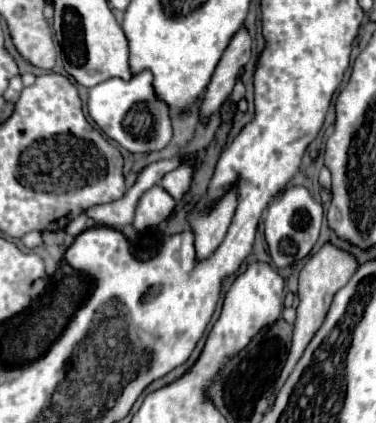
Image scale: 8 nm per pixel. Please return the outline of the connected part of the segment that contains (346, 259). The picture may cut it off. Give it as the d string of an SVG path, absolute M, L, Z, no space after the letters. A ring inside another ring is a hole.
M325 243L301 269L299 273L299 305L297 305L297 319L293 325L293 345L291 351L287 355L287 361L283 365L283 371L279 375L279 383L275 385L275 393L279 391L279 387L287 381L289 373L293 371L295 363L301 359L307 343L313 339L315 331L319 331L319 327L323 325L323 319L327 317L327 311L331 307L331 299L333 295L347 285L347 281L351 279L351 275L357 271L357 261L351 253L341 251L337 247L333 247L331 243Z

